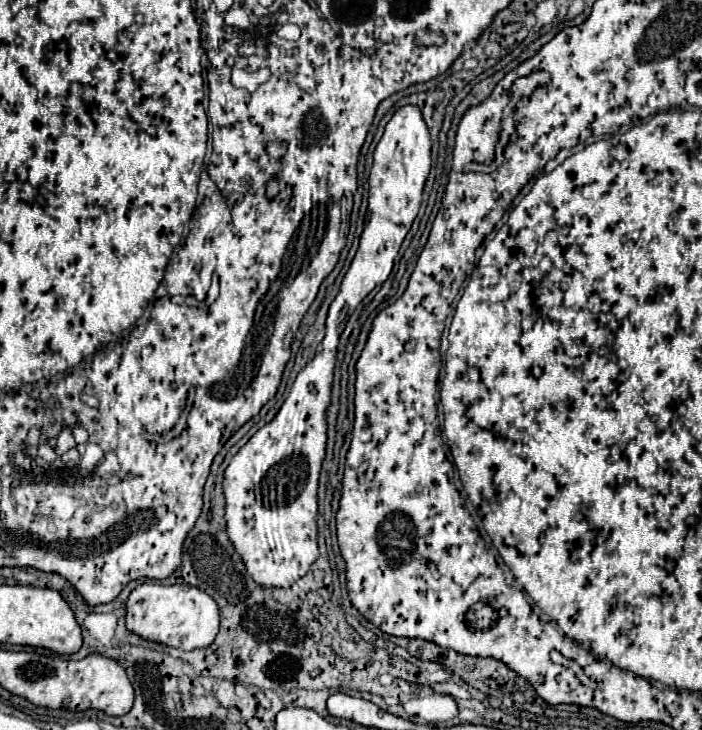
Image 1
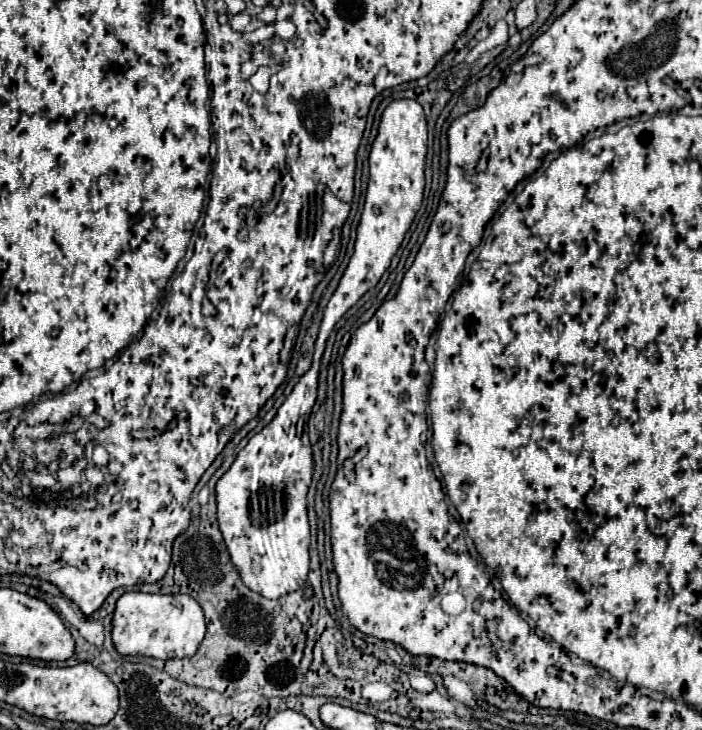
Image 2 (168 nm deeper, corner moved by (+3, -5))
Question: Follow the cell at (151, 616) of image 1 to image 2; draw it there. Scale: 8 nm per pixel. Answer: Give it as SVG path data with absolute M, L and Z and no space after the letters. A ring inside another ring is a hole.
M142 591L124 593L114 611L112 641L122 655L146 655L156 659L192 657L206 635L202 607L190 595L152 595Z

